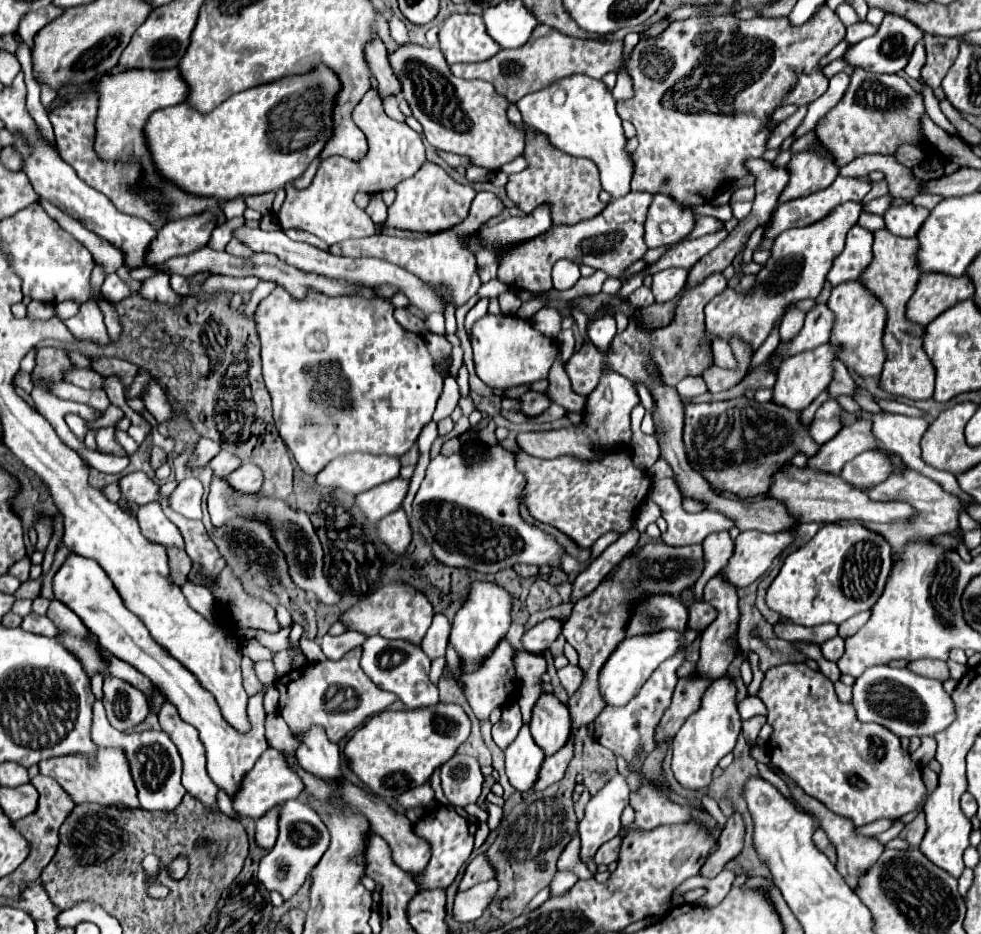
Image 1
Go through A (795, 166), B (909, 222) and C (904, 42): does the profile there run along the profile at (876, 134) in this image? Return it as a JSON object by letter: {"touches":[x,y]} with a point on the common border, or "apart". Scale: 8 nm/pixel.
{"A":{"touches":[828,149]},"B":"apart","C":{"touches":[875,72]}}

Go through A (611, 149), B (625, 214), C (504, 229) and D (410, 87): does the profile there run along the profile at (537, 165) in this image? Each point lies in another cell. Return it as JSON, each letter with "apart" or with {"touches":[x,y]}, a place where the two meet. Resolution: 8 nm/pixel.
{"A":{"touches":[566,153]},"B":{"touches":[581,220]},"C":{"touches":[550,210]},"D":{"touches":[524,138]}}

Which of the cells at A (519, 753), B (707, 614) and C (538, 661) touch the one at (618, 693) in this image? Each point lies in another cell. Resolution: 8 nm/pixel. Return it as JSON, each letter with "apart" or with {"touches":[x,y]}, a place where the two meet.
{"A":"apart","B":{"touches":[694,630]},"C":"apart"}

